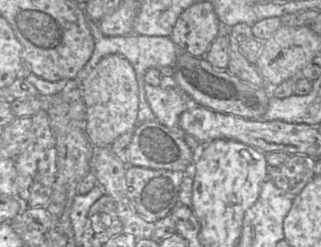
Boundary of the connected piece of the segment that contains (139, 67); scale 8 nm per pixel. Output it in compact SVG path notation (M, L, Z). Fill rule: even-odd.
M87 17L87 25L94 38L94 50L89 61L77 74L76 78L72 81L72 84L81 85L83 80L90 74L90 72L95 68L95 66L100 62L103 57L110 54L119 54L125 57L131 63L136 73L139 96L137 124L141 124L147 121L155 121L155 114L153 113L146 98L144 75L146 71L150 68L160 69L167 66L174 68L177 61L178 53L180 51L179 47L173 42L170 36L147 36L137 35L134 33L125 36L105 36L100 29L99 22L95 22Z

